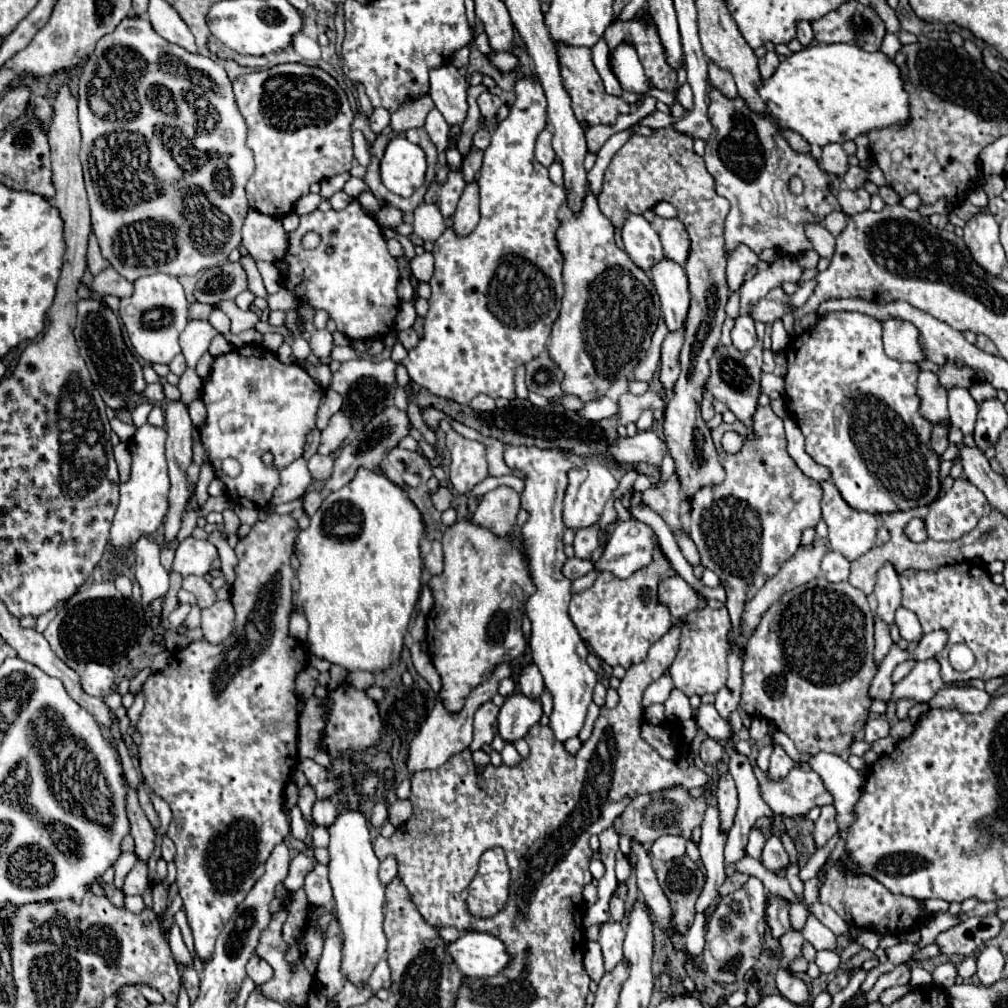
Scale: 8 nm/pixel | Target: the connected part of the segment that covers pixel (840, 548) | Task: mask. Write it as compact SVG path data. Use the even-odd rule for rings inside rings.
M821 481L819 483L821 489L823 489L823 499L821 499L821 511L823 511L823 519L829 527L829 543L831 543L831 549L841 553L845 559L849 561L855 561L857 557L865 555L873 545L875 545L875 533L877 533L877 519L875 515L869 515L865 511L857 511L853 507L849 507L837 487L831 483L831 481Z

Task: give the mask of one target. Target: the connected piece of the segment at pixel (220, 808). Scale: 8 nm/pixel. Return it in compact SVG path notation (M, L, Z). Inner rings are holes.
M271 513L267 515L265 521L259 521L251 527L249 535L245 539L241 539L235 547L235 553L239 557L239 565L237 565L237 579L233 583L231 589L231 603L235 607L237 619L235 619L235 633L219 643L219 645L211 645L205 639L203 641L193 641L189 643L185 649L181 649L179 653L175 653L175 657L169 661L167 669L161 673L153 673L149 675L149 679L143 685L145 691L145 707L139 715L139 721L135 725L137 733L141 735L141 743L139 743L139 769L141 775L145 779L145 785L149 787L151 793L159 795L165 803L169 803L171 811L173 811L173 819L169 823L167 829L167 837L177 845L177 853L175 853L175 865L177 865L177 887L179 887L179 895L183 897L183 907L187 911L187 919L189 925L193 929L193 939L195 939L195 953L203 963L211 961L213 955L213 947L215 947L215 939L221 933L221 929L225 927L225 923L231 919L231 915L235 913L237 905L247 897L247 891L251 891L251 887L257 883L257 879L263 875L265 871L265 861L269 859L271 851L275 845L279 845L285 835L289 833L289 815L287 809L283 807L283 789L293 773L293 765L297 765L297 719L299 719L299 697L295 691L295 677L299 671L303 671L307 667L307 651L303 651L301 643L295 641L289 635L289 615L293 613L293 577L295 571L291 569L291 555L293 555L293 545L297 535L301 533L297 519L293 519L289 513L287 515L277 515Z

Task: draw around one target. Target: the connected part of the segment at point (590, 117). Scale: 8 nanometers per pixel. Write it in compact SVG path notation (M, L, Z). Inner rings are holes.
M559 45L559 67L561 67L561 77L563 77L563 85L571 97L571 107L573 113L577 117L579 123L585 123L587 127L593 125L615 125L617 115L621 113L629 113L631 107L627 101L623 101L621 97L613 97L605 91L603 81L591 61L591 49L587 47L567 47L567 45Z

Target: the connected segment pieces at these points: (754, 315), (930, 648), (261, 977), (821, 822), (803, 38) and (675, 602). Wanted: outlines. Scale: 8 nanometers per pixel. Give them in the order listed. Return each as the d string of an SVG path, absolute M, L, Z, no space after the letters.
M781 287L771 289L763 299L759 299L759 303L755 303L755 307L751 307L749 317L753 321L773 323L775 319L781 319L785 313L789 313L787 301L789 301L789 295Z
M933 631L929 635L923 635L923 639L917 643L915 649L911 649L911 659L913 661L925 661L931 659L935 653L939 653L945 647L947 633L945 631Z
M257 955L251 957L251 961L247 963L247 977L253 979L255 985L261 985L261 983L267 983L271 979L273 971L271 971L271 965L263 959L259 959Z
M823 805L823 807L821 807L821 815L819 815L819 819L815 821L815 831L813 831L815 845L817 845L817 847L823 847L835 833L837 833L835 809L833 809L833 805Z
M799 21L797 23L797 39L799 39L799 43L803 47L813 41L813 29L811 29L811 25L807 21Z
M669 577L659 583L659 603L663 603L673 619L683 619L689 611L705 607L707 603L681 577Z

